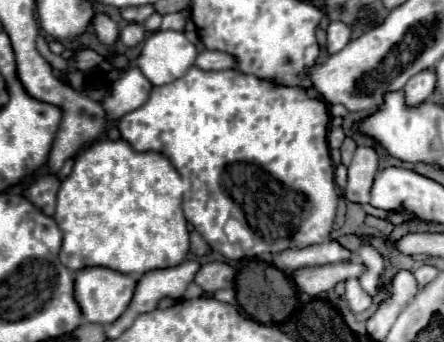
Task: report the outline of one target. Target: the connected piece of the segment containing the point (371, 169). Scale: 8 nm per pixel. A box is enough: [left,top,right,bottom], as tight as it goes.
[344,147,378,205]

